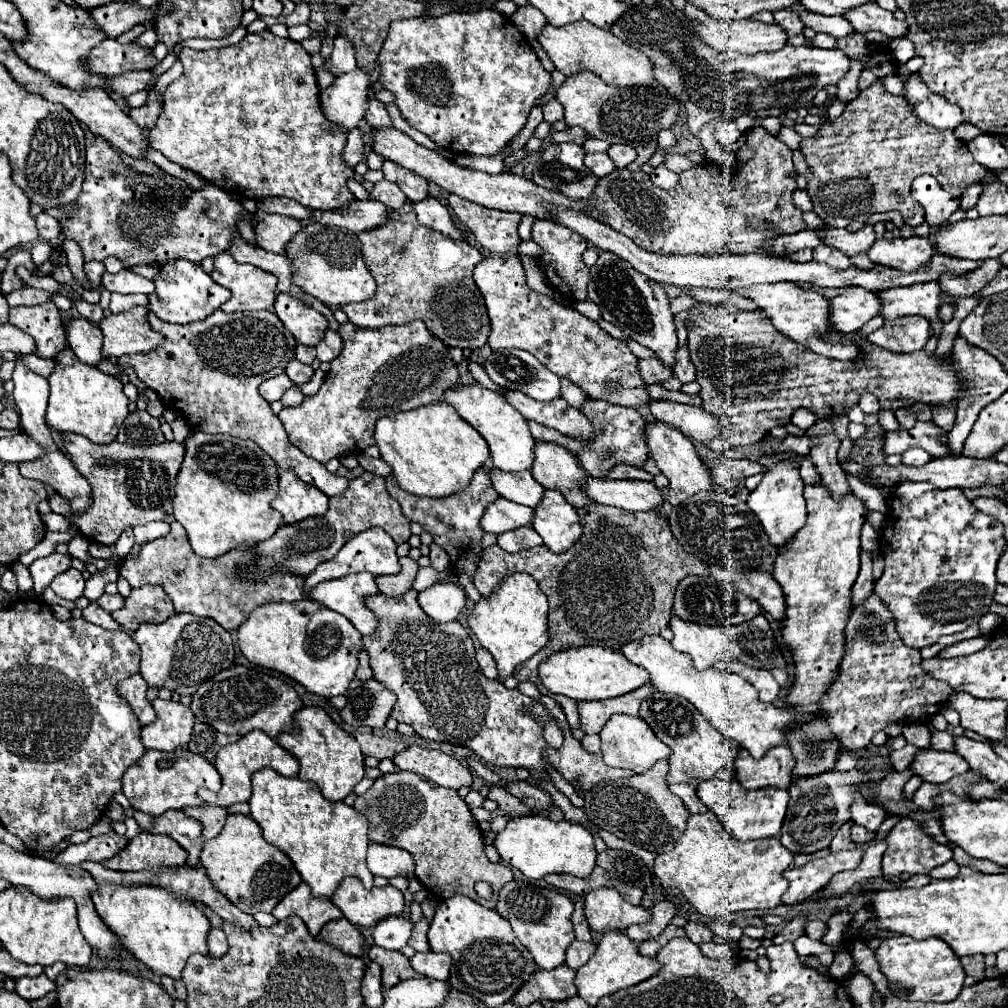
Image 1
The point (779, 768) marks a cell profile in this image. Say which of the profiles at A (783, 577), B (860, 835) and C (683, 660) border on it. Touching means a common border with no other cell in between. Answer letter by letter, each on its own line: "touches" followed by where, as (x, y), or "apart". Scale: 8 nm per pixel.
A: touches (794, 758)
B: apart
C: touches (766, 752)

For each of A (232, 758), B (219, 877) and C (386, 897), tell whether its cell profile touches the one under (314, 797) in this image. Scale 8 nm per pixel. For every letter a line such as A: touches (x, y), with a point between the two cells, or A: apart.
A: touches (272, 769)
B: touches (277, 846)
C: touches (356, 877)

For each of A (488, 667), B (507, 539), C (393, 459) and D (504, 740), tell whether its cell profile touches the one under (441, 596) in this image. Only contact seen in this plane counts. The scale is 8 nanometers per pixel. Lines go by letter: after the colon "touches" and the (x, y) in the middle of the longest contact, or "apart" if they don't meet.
A: apart
B: apart
C: apart
D: touches (428, 615)

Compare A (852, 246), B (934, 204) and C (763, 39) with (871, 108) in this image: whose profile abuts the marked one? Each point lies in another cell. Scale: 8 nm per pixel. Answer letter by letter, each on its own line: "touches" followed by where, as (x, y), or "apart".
A: touches (834, 228)
B: touches (938, 183)
C: apart

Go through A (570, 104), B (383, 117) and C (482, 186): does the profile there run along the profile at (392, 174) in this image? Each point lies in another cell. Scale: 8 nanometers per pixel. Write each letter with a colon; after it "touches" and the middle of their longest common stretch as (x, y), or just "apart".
A: apart
B: apart
C: touches (406, 168)

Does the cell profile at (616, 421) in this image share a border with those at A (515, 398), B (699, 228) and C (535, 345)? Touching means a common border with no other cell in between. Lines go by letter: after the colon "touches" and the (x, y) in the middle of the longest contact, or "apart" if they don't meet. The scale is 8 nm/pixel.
A: touches (592, 425)
B: apart
C: touches (611, 403)

